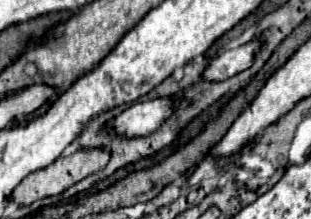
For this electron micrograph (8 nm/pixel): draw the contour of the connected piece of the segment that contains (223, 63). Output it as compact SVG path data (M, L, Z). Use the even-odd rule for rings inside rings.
M262 37L258 39L252 39L244 45L238 45L238 47L230 47L230 49L224 49L218 57L214 57L208 67L202 71L202 81L226 81L242 71L246 71L248 67L254 65L254 59L256 59L256 51L262 47Z

